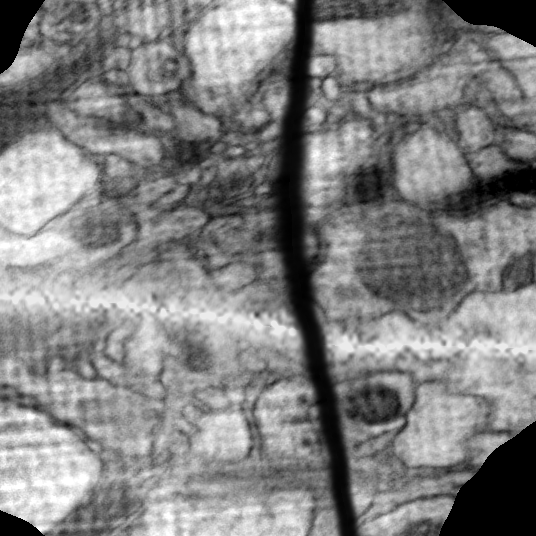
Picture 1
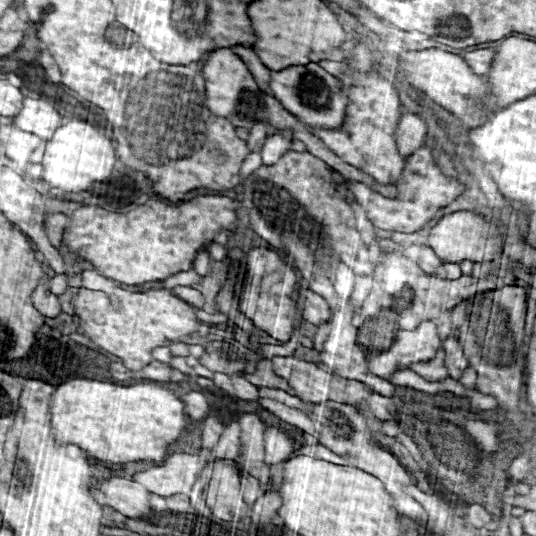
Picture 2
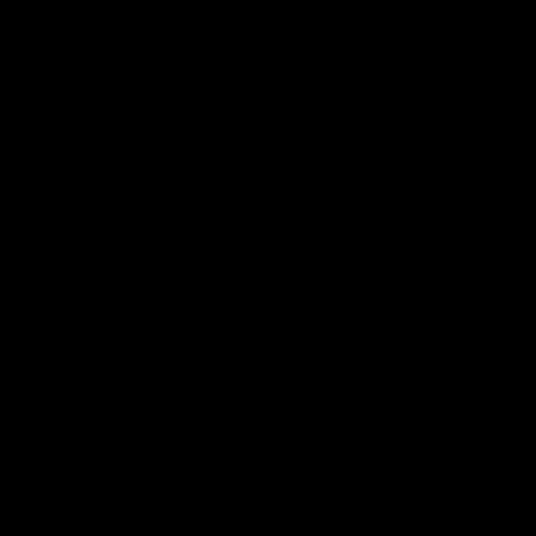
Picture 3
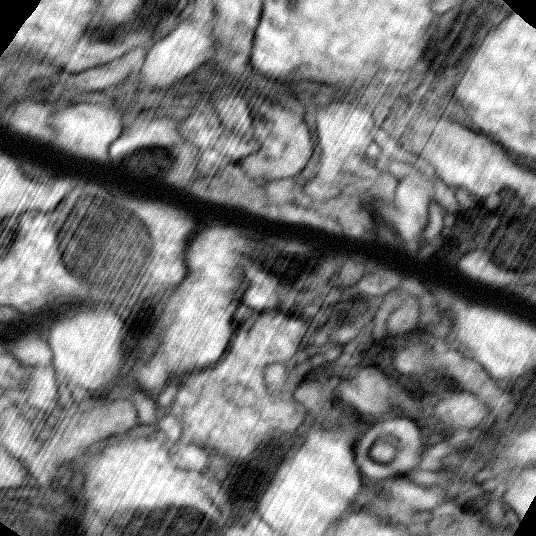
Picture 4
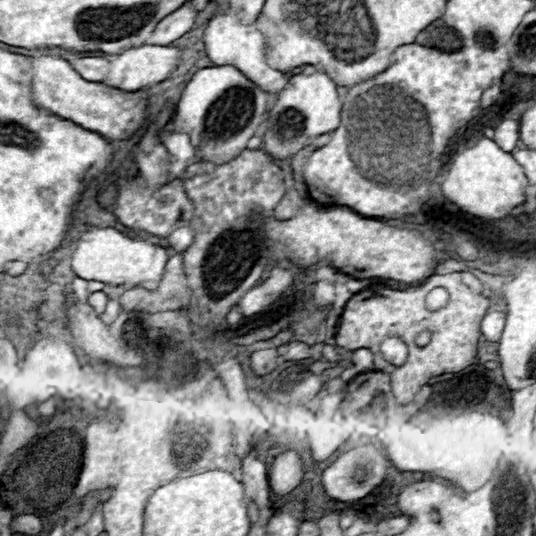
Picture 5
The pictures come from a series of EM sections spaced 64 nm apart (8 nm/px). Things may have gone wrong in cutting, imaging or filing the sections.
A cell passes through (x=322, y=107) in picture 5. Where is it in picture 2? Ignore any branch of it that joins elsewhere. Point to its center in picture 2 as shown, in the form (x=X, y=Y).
(x=232, y=92)

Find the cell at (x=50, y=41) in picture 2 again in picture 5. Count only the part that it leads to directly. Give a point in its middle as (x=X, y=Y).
(x=379, y=163)

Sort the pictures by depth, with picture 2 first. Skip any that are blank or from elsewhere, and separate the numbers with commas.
2, 1, 4, 5

